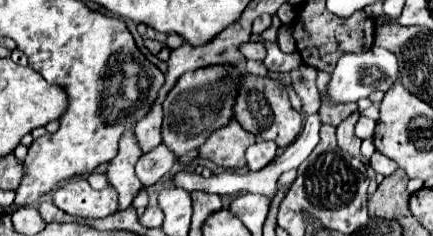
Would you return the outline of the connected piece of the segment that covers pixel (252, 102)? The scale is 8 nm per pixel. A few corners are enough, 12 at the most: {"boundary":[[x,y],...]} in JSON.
{"boundary":[[241,76],[233,118],[281,148],[297,138],[303,116],[283,84]]}

